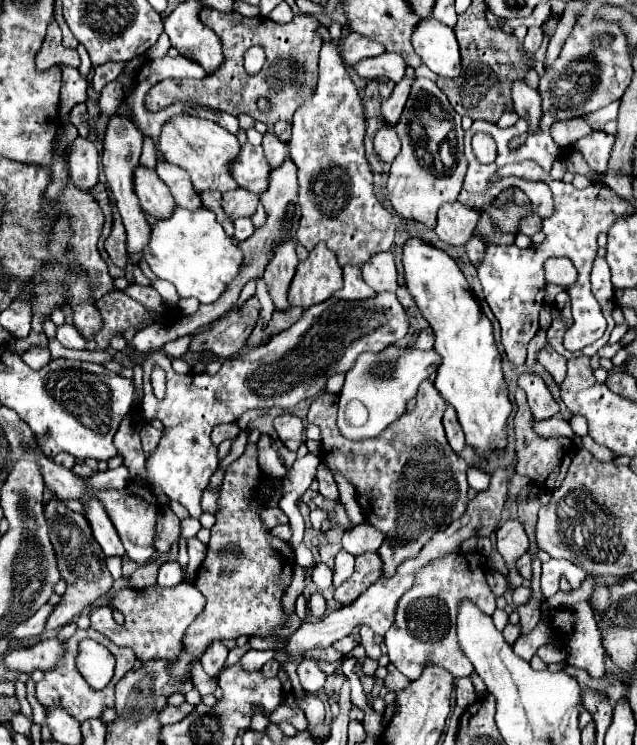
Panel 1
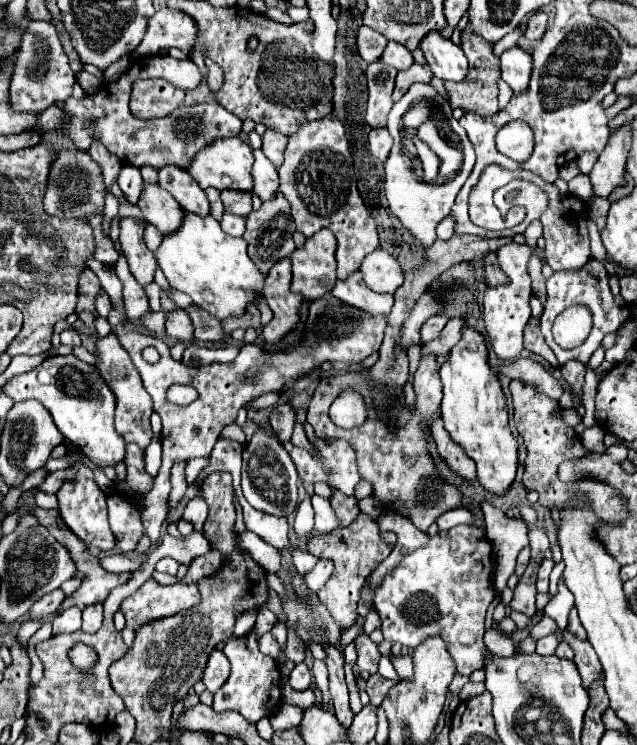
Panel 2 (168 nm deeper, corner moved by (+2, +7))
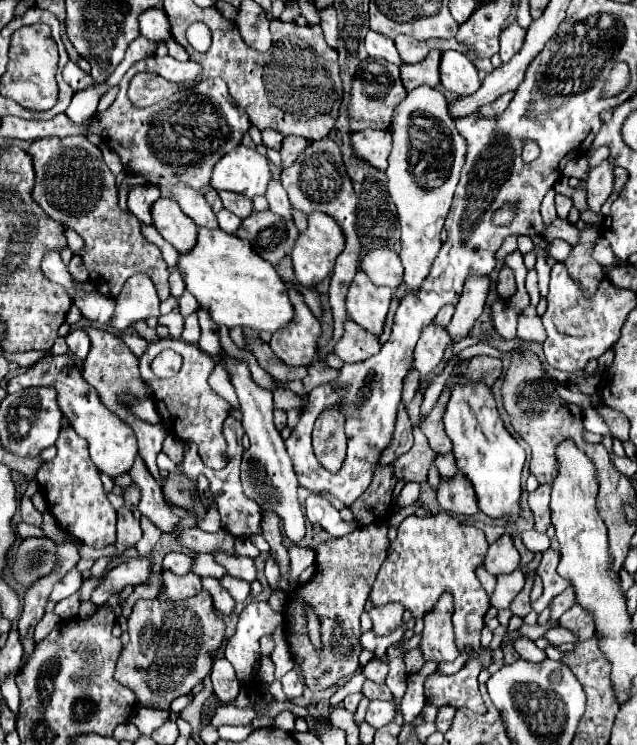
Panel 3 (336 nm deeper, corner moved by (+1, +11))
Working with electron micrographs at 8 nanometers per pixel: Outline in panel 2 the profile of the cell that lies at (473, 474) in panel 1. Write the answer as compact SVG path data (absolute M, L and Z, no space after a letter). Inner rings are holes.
M483 502L481 508L487 522L487 540L493 544L493 586L497 592L503 592L509 576L515 572L517 554L529 544L529 528L523 522L523 518L511 518L503 510L491 506L489 502Z

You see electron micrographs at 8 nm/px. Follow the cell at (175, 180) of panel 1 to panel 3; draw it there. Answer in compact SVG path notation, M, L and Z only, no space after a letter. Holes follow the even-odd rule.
M176 184L174 186L174 200L182 208L182 212L194 220L196 226L204 226L210 230L218 228L216 214L212 212L210 204L206 202L206 198L198 190L186 188L184 184Z

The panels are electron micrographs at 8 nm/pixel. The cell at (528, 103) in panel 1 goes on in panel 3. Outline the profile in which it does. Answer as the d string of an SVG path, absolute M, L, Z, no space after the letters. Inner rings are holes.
M510 22L502 32L500 32L500 58L502 62L508 62L518 48L522 48L522 36L524 30L518 26L518 22Z

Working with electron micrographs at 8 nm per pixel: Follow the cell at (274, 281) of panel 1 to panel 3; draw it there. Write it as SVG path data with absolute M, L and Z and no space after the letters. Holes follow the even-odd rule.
M288 288L288 292L296 316L288 328L272 336L270 348L286 366L310 366L316 356L322 328L320 322L312 316L310 308L306 308L302 302L302 296L294 288Z

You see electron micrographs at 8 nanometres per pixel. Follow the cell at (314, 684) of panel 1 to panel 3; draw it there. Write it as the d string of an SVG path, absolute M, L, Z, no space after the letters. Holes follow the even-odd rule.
M294 668L294 670L290 670L286 676L282 676L280 682L282 682L282 690L284 690L284 694L288 696L288 700L294 700L294 698L302 696L304 684L302 684L302 678L298 676L298 668Z

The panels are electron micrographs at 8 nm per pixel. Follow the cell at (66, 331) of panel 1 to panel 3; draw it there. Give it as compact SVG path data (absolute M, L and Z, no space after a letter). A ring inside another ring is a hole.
M82 328L72 330L72 332L66 336L66 344L68 344L68 350L70 350L78 360L84 360L84 358L88 356L90 338L88 338L86 330L82 330Z

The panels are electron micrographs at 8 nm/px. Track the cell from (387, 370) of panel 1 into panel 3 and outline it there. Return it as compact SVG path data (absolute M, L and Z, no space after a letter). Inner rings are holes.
M470 274L464 282L464 292L460 296L460 302L456 304L456 314L448 326L448 332L452 338L456 336L468 336L474 322L482 314L486 306L486 296L490 292L490 278Z

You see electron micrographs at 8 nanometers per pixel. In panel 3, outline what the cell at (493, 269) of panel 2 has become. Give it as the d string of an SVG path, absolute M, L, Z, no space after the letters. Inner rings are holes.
M502 268L498 274L498 284L496 284L498 296L500 298L510 298L516 292L516 282L514 282L514 274L510 268Z

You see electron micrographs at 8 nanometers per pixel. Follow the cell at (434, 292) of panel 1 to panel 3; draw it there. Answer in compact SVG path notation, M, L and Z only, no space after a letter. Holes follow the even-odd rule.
M470 382L466 386L454 388L444 414L444 426L448 438L454 444L452 454L456 458L456 466L476 492L478 508L494 520L516 516L520 512L520 474L526 456L522 446L506 432L490 386L482 382Z

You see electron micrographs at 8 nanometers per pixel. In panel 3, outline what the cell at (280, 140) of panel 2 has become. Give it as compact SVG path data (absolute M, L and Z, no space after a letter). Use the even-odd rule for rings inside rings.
M286 136L280 148L280 156L282 156L282 166L292 166L296 162L296 158L310 146L310 140L306 138L298 138L298 136Z

